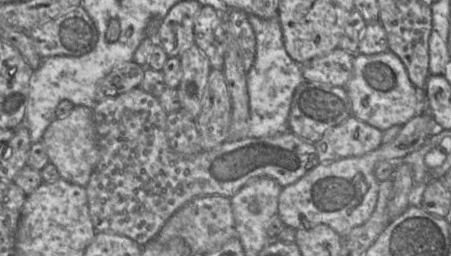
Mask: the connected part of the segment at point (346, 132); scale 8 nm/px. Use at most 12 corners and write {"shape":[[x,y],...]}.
{"shape":[[354,116],[314,146],[320,163],[360,157],[382,131]]}

